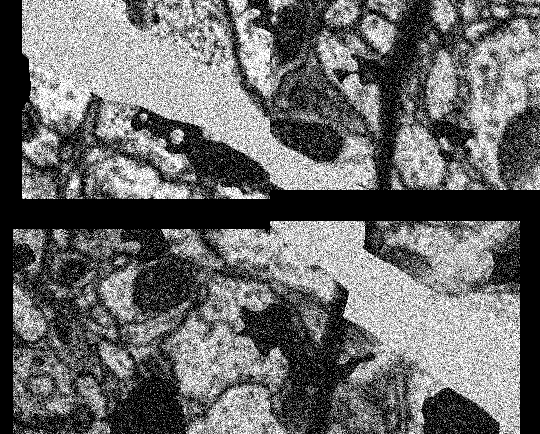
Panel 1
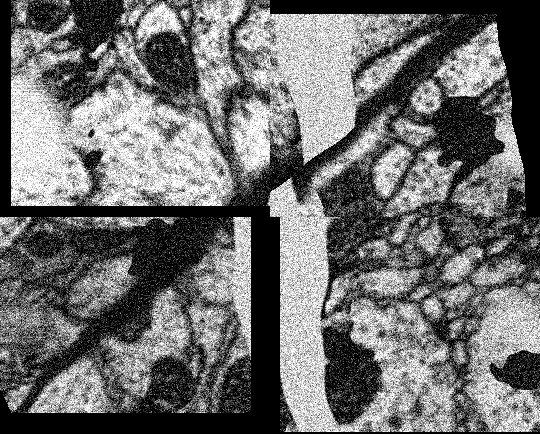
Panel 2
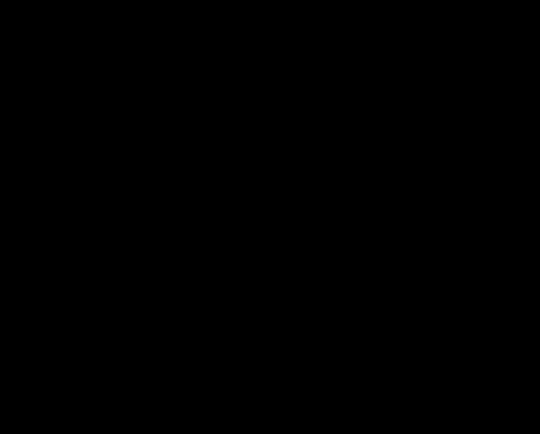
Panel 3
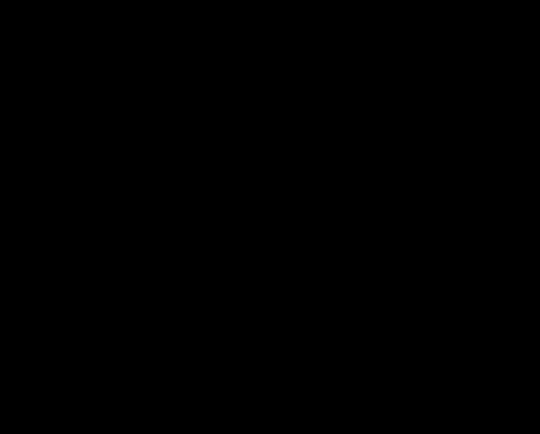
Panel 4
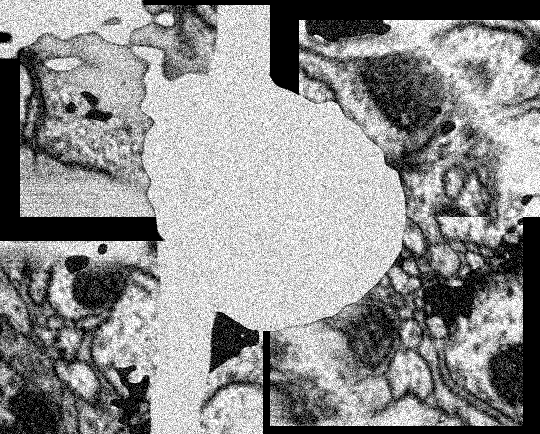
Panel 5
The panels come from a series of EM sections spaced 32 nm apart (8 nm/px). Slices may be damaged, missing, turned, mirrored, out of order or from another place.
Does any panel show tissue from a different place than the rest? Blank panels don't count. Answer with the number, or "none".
none

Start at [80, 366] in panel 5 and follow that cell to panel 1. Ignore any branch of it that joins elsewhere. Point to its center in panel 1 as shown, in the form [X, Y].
[116, 359]

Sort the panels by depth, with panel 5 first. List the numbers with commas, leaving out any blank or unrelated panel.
5, 2, 1

